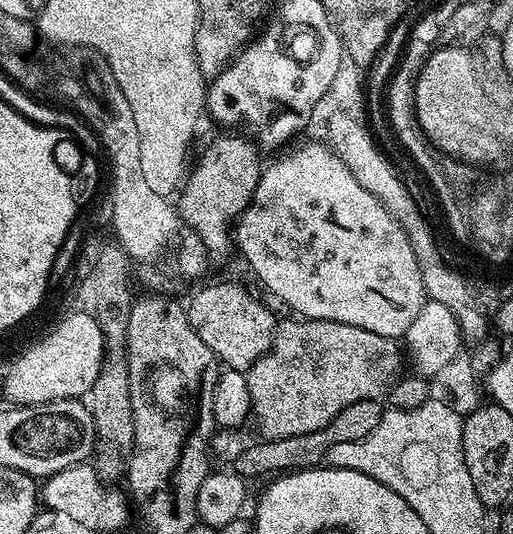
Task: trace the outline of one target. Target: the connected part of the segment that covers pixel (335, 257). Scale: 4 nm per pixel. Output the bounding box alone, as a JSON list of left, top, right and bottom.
[233,138,428,338]

